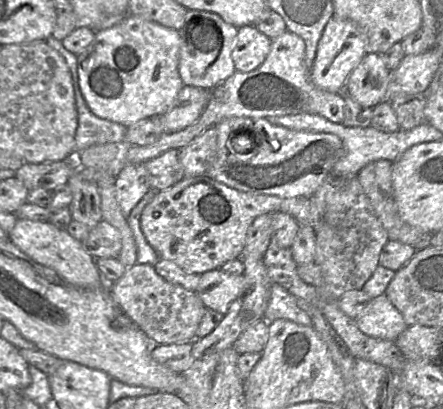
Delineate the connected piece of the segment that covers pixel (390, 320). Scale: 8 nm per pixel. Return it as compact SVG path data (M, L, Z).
M386 295L372 299L356 318L356 322L364 334L394 342L408 327L402 314Z

